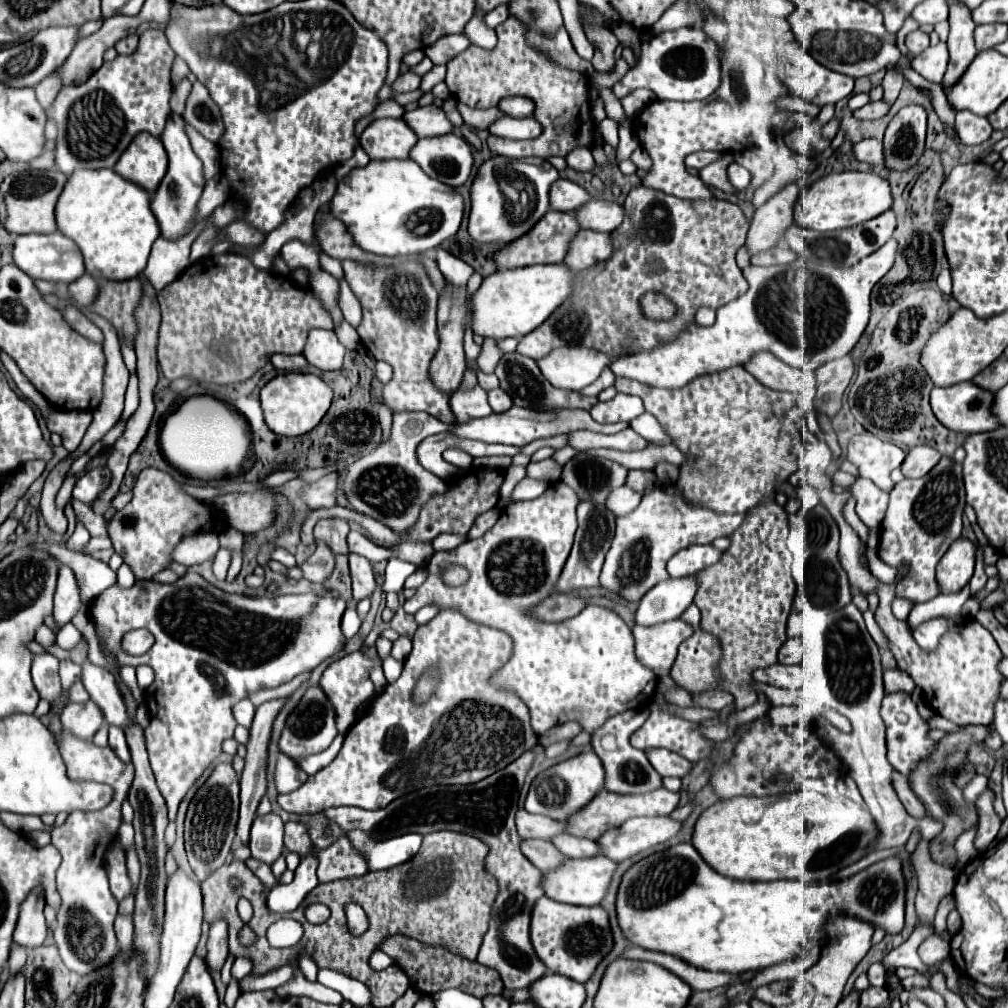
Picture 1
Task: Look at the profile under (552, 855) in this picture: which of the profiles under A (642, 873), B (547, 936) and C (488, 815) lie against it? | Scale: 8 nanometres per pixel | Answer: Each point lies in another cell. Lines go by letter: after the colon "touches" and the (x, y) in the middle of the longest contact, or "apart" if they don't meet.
A: apart
B: apart
C: touches (529, 860)

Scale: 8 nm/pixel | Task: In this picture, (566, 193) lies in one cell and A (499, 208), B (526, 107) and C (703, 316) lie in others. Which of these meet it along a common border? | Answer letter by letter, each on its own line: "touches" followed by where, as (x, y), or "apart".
A: touches (549, 192)
B: apart
C: apart

